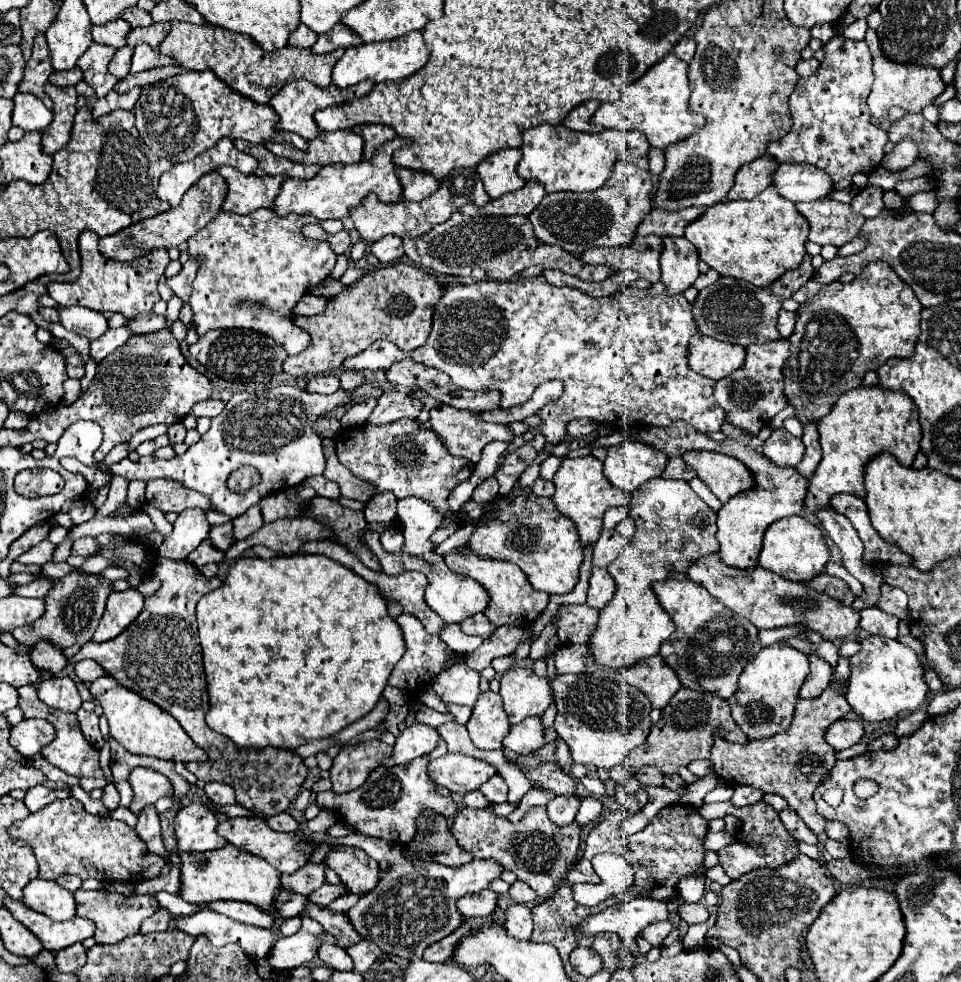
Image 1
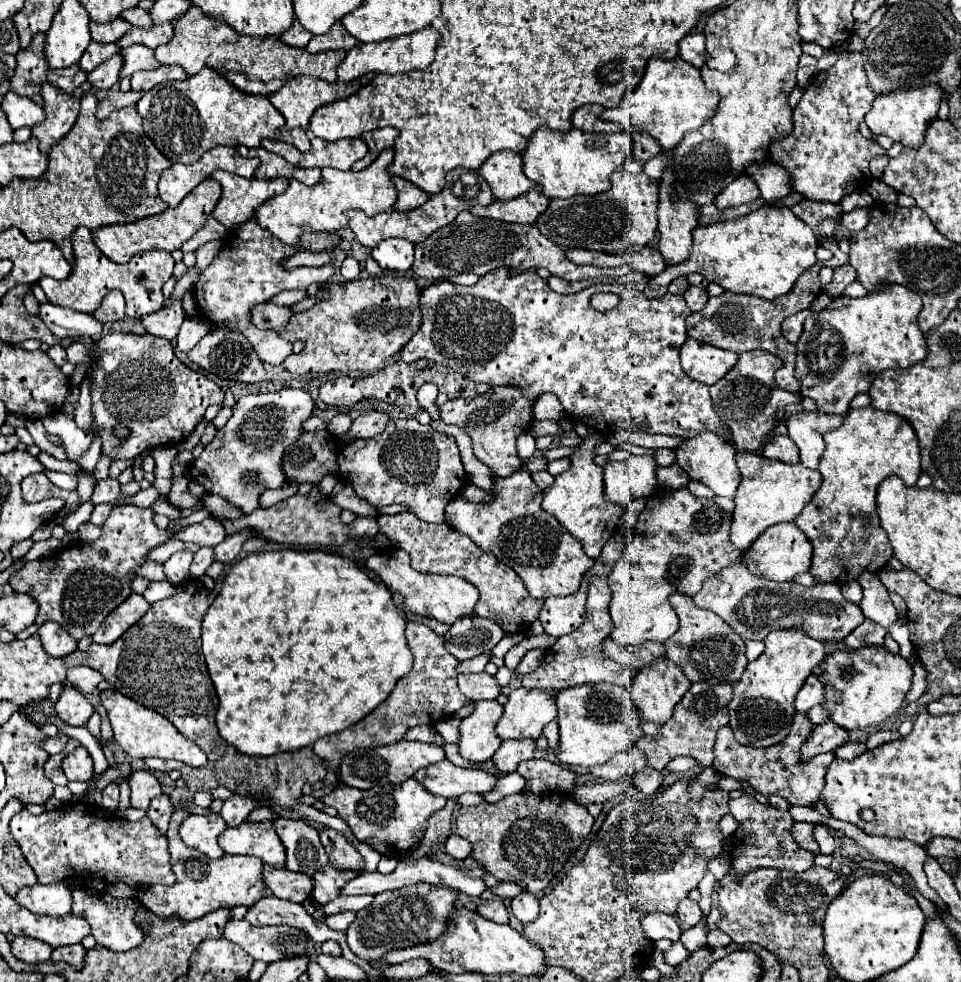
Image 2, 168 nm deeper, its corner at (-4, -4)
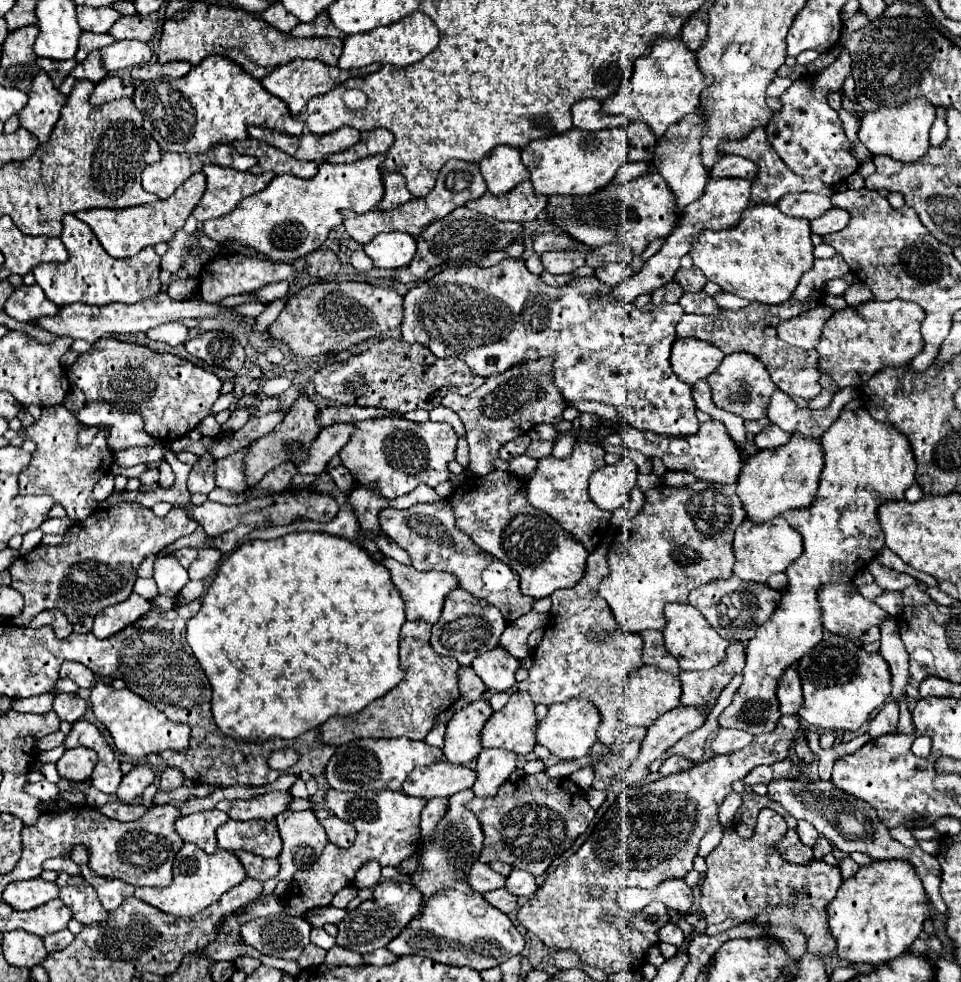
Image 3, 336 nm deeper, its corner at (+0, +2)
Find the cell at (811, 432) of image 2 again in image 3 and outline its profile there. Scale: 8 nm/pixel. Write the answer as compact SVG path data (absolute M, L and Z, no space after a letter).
M844 388L832 398L832 402L826 408L810 410L798 408L788 394L778 390L772 394L768 406L768 420L788 434L804 434L808 438L820 438L830 428L830 424L840 416L846 404L858 396L860 388Z

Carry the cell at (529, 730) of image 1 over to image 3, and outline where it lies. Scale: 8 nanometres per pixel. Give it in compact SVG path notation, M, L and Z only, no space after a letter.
M486 748L478 756L478 778L472 786L476 796L494 796L496 790L508 780L508 776L516 770L518 756L500 748Z

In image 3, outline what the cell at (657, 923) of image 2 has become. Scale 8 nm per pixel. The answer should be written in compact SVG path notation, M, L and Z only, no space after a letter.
M668 922L668 924L664 924L660 930L658 930L658 938L660 938L660 942L670 942L670 944L674 944L674 946L682 946L684 944L684 932L678 928L678 924L674 924L674 922Z

